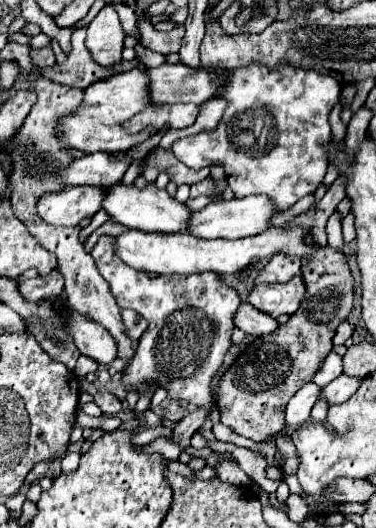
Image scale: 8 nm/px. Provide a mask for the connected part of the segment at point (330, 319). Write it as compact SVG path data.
M330 246L324 248L314 262L302 262L302 276L308 292L296 314L292 314L290 320L276 330L276 334L264 334L246 346L214 390L218 396L222 424L254 442L262 442L272 436L278 438L278 454L282 458L284 478L296 474L300 464L292 440L282 436L284 408L288 400L314 378L320 364L332 350L332 338L338 324L348 318L354 306L354 278L344 252Z

